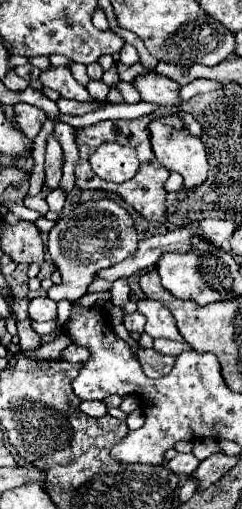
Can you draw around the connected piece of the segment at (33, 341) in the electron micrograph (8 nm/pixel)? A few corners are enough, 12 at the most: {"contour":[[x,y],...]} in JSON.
{"contour":[[29,318],[17,322],[19,346],[27,352],[39,346],[39,334]]}

